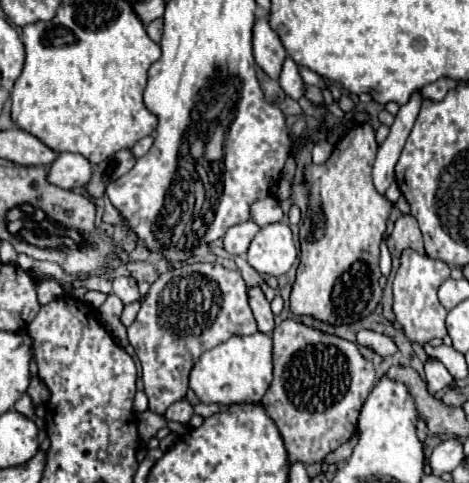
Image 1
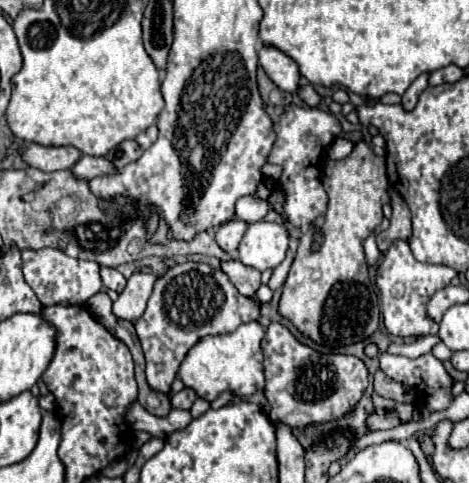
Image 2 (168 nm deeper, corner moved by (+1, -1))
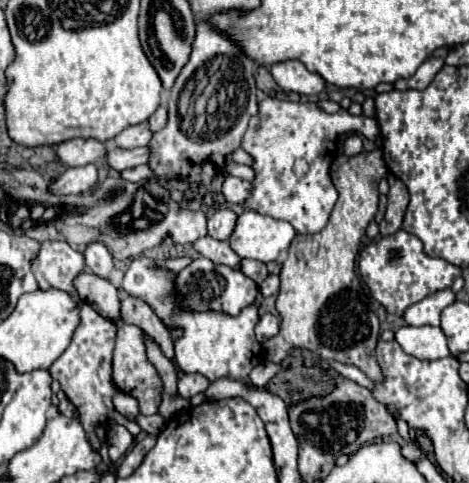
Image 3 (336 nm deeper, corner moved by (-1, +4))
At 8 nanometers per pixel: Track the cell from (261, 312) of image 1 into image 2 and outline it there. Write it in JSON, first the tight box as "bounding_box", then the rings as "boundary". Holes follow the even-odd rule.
{"bounding_box":[221,260,261,296],"boundary":[[[221,260],[221,270],[229,276],[233,286],[243,294],[243,296],[255,296],[257,288],[261,286],[259,280],[259,270],[249,268],[241,264],[239,260]]]}

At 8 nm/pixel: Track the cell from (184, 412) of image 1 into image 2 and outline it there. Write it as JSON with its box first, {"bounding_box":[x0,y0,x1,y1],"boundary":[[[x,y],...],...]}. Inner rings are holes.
{"bounding_box":[171,388,197,410],"boundary":[[[183,388],[181,392],[171,394],[171,404],[173,404],[173,408],[189,410],[195,400],[197,400],[197,394],[195,394],[195,390],[191,390],[191,388]]]}

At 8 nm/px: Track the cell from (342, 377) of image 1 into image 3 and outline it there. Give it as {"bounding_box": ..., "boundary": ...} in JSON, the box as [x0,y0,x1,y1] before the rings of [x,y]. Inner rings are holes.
{"bounding_box":[255,313,279,341],"boundary":[[[271,313],[263,315],[263,317],[259,319],[257,327],[255,327],[255,333],[257,333],[257,339],[259,339],[259,341],[265,341],[265,339],[277,335],[277,333],[279,333],[279,321],[277,321],[277,317],[271,315]]]}

